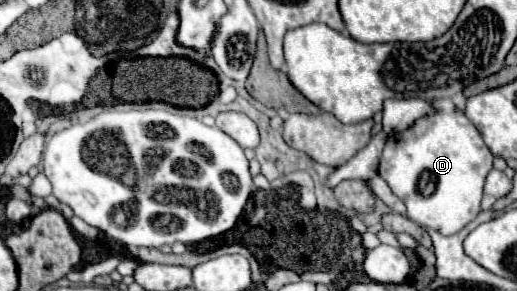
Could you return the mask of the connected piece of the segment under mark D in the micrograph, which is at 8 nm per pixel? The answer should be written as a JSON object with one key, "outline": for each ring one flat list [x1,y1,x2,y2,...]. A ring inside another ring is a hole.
{"outline":[[450,98,428,102,434,108,432,114,418,118,410,128,386,138,378,174,402,198,410,220,450,236,478,216,484,180,492,170,494,156,476,126]]}

